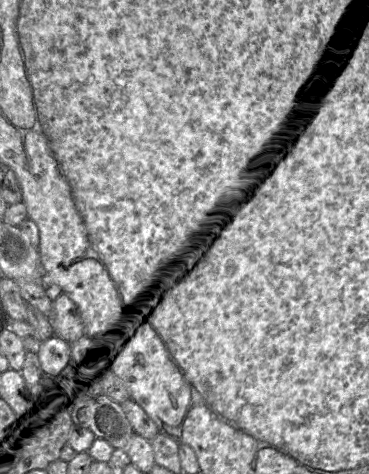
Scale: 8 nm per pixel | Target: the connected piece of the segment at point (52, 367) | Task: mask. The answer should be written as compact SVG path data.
M58 335L41 342L37 353L42 368L52 376L61 373L71 361L71 344Z

